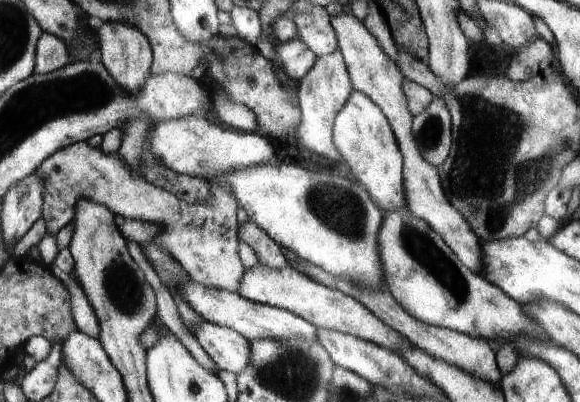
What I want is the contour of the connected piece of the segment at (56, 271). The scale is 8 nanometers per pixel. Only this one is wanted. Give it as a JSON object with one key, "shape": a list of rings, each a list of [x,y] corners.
{"shape":[[[52,264],[49,269],[56,277],[59,277],[59,279],[63,281],[68,292],[71,293],[71,309],[74,313],[77,330],[98,339],[98,319],[79,281],[76,280],[72,274],[62,271],[54,264]]]}

